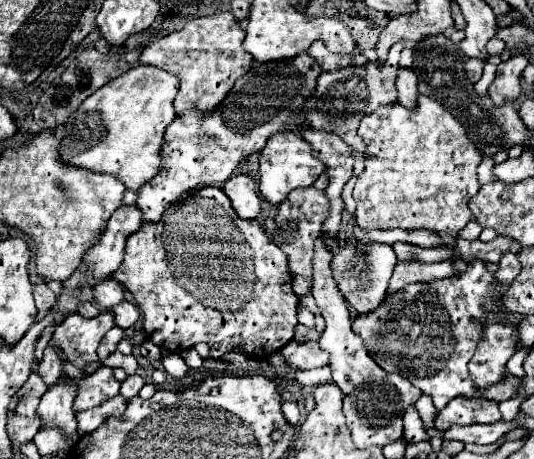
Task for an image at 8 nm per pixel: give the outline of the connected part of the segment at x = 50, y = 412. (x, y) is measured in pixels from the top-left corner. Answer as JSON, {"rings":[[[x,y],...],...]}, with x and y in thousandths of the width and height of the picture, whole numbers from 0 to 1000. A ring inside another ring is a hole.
{"rings":[[[116,826],[94,843],[71,882],[71,904],[79,908],[79,926],[105,926],[112,930],[131,956],[142,956],[142,908],[139,908],[139,891],[135,891],[135,874],[139,874],[139,834],[131,834],[131,826]]]}

